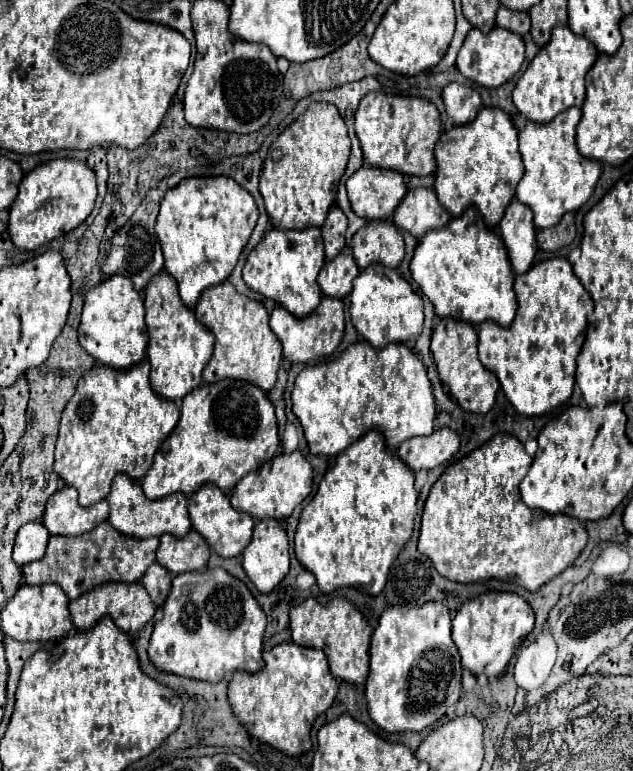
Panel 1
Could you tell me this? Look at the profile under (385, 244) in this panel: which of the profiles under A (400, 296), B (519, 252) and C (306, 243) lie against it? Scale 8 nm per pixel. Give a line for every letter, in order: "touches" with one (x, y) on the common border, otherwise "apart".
A: touches (381, 264)
B: apart
C: apart

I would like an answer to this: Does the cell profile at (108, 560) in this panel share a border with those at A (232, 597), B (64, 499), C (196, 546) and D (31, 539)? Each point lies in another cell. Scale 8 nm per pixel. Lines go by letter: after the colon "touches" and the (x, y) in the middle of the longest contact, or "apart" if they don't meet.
A: apart
B: touches (79, 535)
C: touches (156, 548)
D: touches (42, 556)

